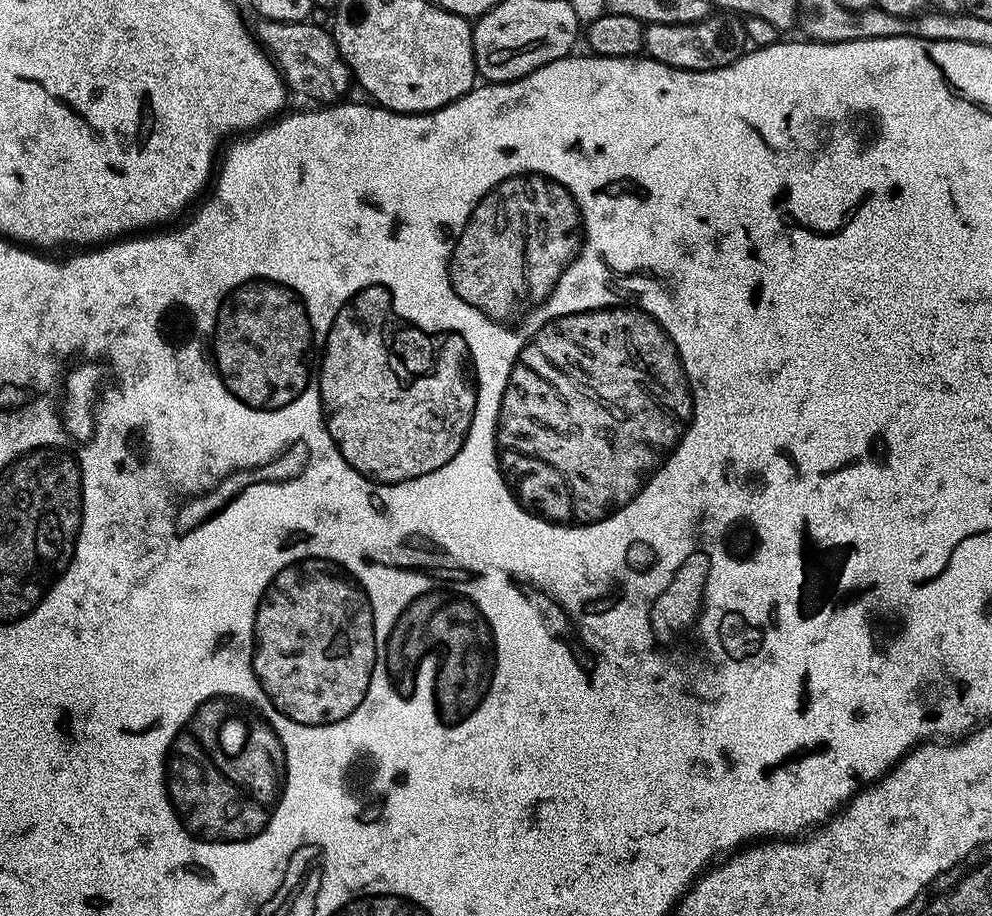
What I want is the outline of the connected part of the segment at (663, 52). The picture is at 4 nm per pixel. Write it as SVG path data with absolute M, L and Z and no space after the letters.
M739 19L699 20L696 24L658 24L644 28L643 47L651 59L670 65L671 68L685 68L691 72L709 72L715 68L730 66L746 51L744 26Z

